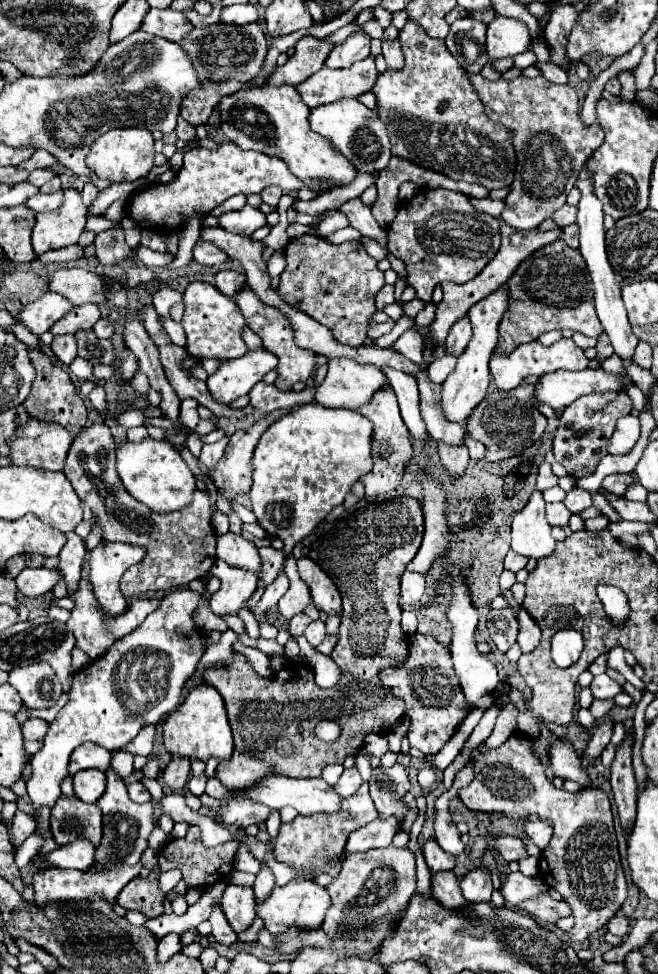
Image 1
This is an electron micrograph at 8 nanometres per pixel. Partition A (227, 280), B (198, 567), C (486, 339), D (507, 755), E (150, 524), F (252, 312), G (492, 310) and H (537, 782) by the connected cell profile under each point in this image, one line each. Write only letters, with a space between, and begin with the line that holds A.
A
B E
C G
D H
F

